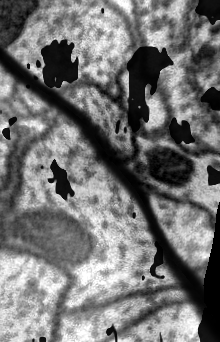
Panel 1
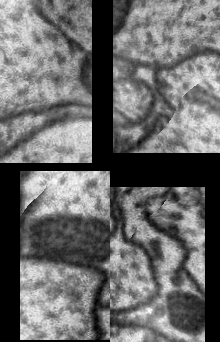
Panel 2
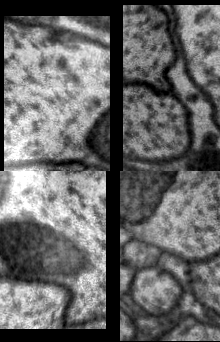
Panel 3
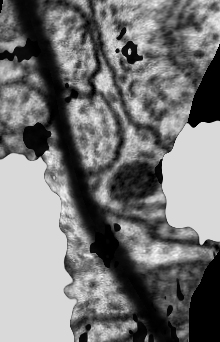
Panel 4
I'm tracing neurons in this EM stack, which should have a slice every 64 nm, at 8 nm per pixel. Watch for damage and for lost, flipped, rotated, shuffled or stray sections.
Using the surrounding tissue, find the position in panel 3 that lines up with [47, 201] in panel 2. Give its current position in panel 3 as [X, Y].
[20, 205]

